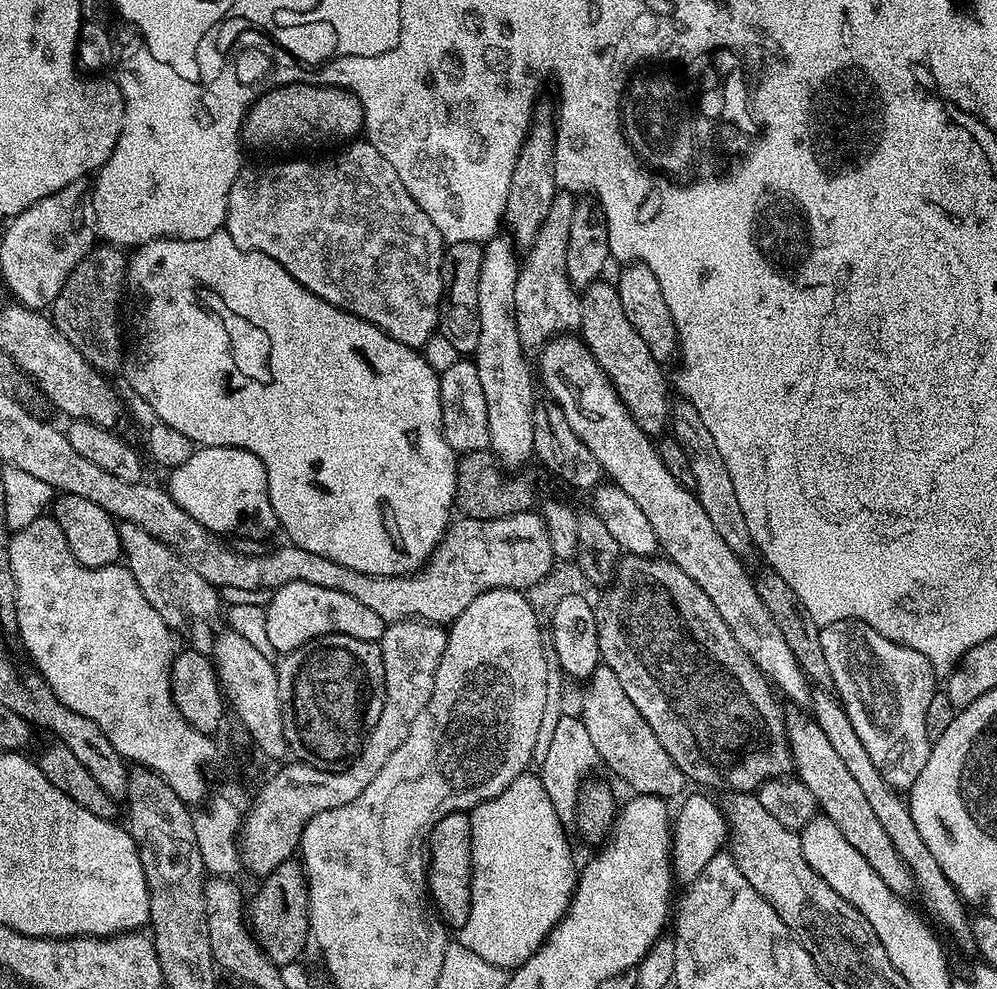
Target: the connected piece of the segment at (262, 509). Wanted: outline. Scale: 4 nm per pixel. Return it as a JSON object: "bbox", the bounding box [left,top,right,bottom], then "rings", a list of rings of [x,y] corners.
{"bbox":[166,446,277,540],"rings":[[[200,446],[182,466],[171,469],[169,476],[172,477],[166,481],[166,487],[174,502],[211,532],[264,540],[272,531],[277,531],[274,506],[268,493],[268,475],[254,453],[244,448]]]}

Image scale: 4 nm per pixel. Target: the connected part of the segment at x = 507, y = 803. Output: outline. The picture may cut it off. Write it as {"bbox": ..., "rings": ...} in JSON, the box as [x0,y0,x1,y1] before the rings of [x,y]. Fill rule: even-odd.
{"bbox":[456,774,578,970],"rings":[[[525,774],[514,778],[514,782],[510,782],[510,786],[506,786],[506,790],[502,790],[502,794],[489,800],[483,800],[482,803],[471,809],[469,824],[471,826],[472,850],[471,912],[466,926],[457,931],[456,940],[466,949],[473,950],[476,957],[483,958],[486,962],[498,965],[502,969],[512,970],[516,966],[524,964],[526,958],[530,958],[536,953],[544,943],[546,936],[552,932],[553,926],[564,917],[568,910],[568,904],[572,901],[572,891],[576,888],[578,864],[572,861],[572,848],[568,845],[567,838],[564,837],[566,825],[558,818],[554,804],[550,802],[550,794],[546,794],[539,775]]]}

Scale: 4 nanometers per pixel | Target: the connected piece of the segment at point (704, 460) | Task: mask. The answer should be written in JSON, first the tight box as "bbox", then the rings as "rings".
{"bbox":[670,403,754,558],"rings":[[[673,403],[670,408],[670,434],[686,450],[686,462],[690,466],[690,474],[694,474],[694,491],[702,510],[710,518],[714,530],[718,530],[722,542],[730,546],[736,556],[747,558],[753,555],[754,545],[748,529],[748,518],[742,514],[742,506],[738,506],[738,497],[734,494],[734,482],[730,470],[722,462],[722,454],[718,454],[718,446],[714,446],[714,438],[706,430],[697,405]]]}

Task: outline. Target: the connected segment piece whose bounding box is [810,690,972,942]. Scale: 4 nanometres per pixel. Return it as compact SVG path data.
M828 690L813 691L810 712L818 722L818 726L822 726L822 734L826 734L834 751L842 757L842 762L848 768L850 775L858 782L862 795L865 796L866 802L870 802L870 807L874 810L874 815L878 817L882 830L886 830L890 842L894 842L894 850L898 850L902 862L906 862L906 866L912 871L912 876L916 880L916 892L924 899L925 910L954 939L971 941L972 926L965 901L961 900L960 893L956 891L950 878L946 878L946 874L942 874L942 866L938 866L938 861L934 859L934 854L930 854L926 842L922 842L922 834L918 834L918 826L914 826L914 818L910 814L905 797L897 789L888 785L882 778L878 766L874 766L866 746L862 746L862 738L858 738L858 730L854 730L839 699Z

